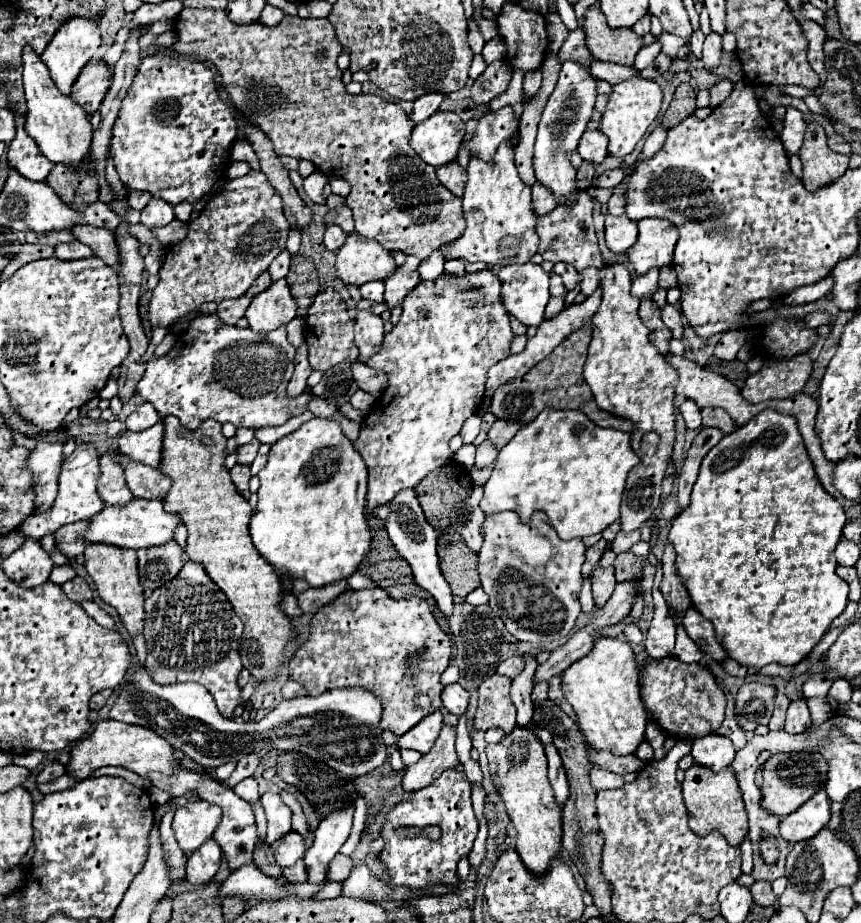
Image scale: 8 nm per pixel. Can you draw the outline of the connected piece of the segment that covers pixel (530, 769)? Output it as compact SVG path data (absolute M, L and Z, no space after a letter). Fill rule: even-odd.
M515 728L499 744L487 746L491 780L505 804L505 810L517 830L517 854L521 856L527 870L535 876L545 876L549 864L561 852L561 808L555 800L553 788L547 778L547 758L543 744L533 732Z

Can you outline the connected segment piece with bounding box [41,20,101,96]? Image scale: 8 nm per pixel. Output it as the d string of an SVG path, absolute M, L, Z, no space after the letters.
M69 20L69 24L59 28L57 36L53 36L53 40L49 42L47 50L41 54L41 60L49 68L51 78L53 78L53 82L59 88L61 94L65 94L65 96L71 94L71 86L75 84L75 80L77 80L79 72L83 70L83 66L93 58L93 54L97 52L99 44L101 44L101 34L99 34L97 22L91 22L91 20Z

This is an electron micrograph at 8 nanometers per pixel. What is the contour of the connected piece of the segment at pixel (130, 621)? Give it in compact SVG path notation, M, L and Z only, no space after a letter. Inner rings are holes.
M87 544L83 554L85 554L85 570L93 578L99 598L117 610L117 614L119 614L123 626L127 628L127 632L131 634L131 638L135 638L137 634L143 634L143 622L145 622L143 600L145 600L145 596L143 596L143 588L139 584L135 550L113 548L109 544Z

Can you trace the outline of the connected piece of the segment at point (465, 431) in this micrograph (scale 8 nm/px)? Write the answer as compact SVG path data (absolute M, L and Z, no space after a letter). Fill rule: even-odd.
M473 414L471 418L465 420L465 424L463 424L463 428L461 428L463 444L473 444L473 440L475 440L477 434L479 434L479 424L481 424L481 416L479 416L479 414Z

